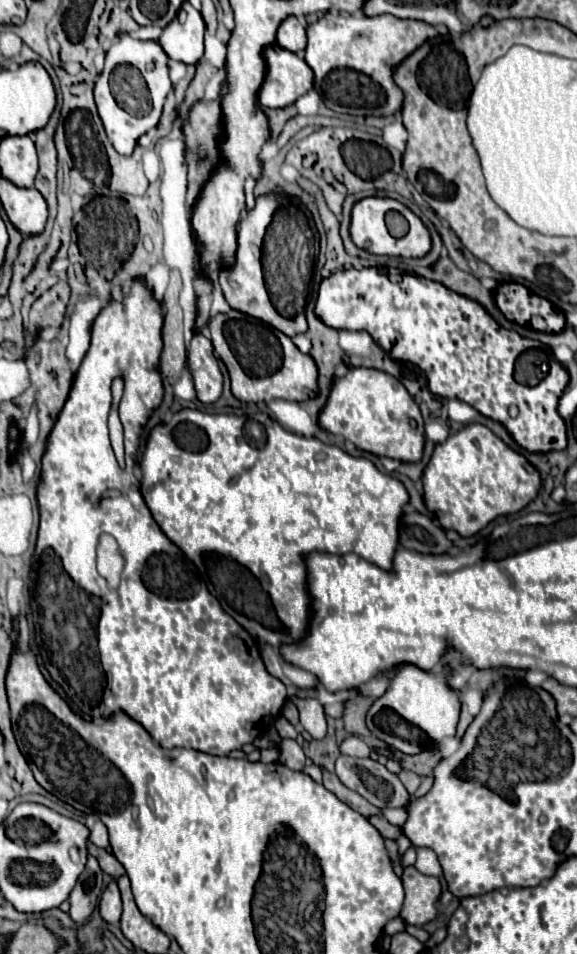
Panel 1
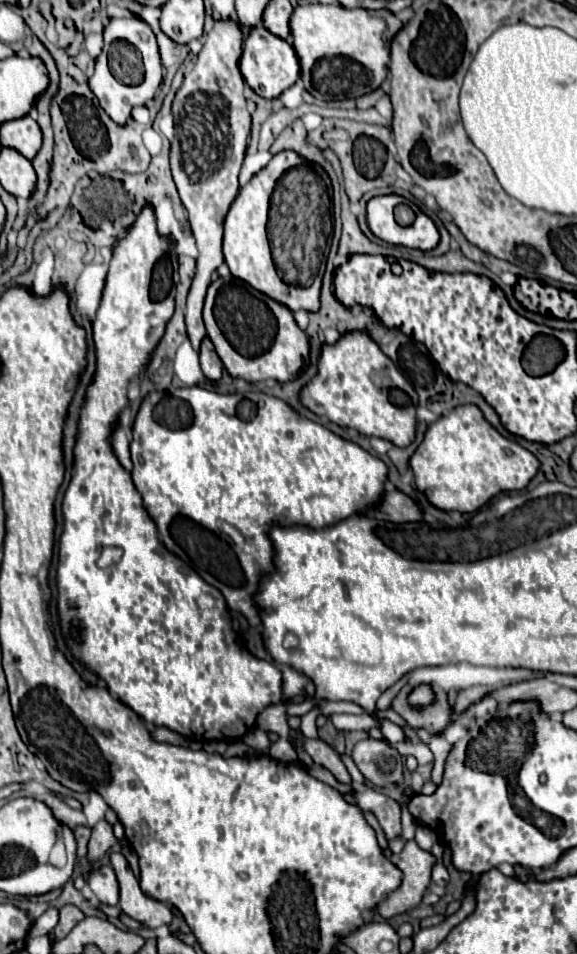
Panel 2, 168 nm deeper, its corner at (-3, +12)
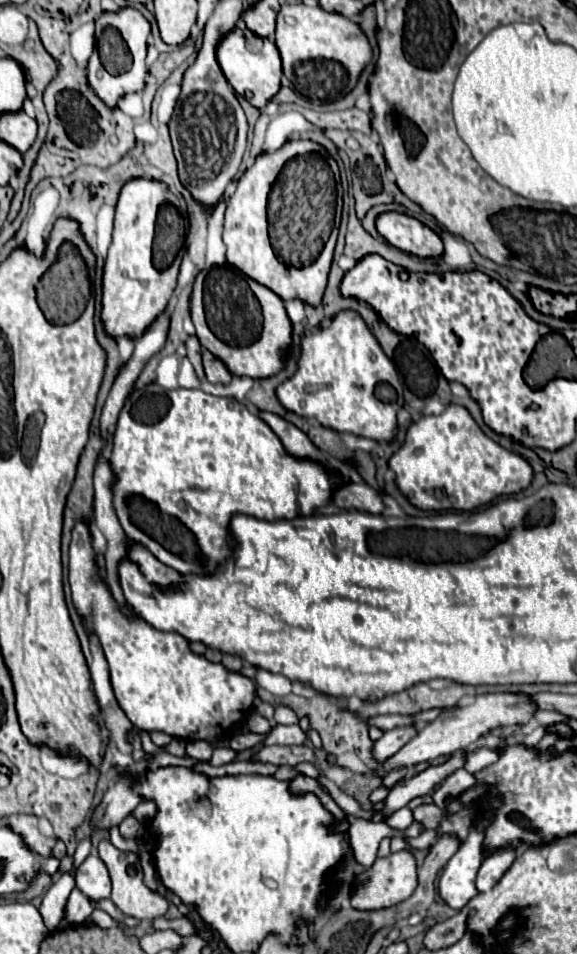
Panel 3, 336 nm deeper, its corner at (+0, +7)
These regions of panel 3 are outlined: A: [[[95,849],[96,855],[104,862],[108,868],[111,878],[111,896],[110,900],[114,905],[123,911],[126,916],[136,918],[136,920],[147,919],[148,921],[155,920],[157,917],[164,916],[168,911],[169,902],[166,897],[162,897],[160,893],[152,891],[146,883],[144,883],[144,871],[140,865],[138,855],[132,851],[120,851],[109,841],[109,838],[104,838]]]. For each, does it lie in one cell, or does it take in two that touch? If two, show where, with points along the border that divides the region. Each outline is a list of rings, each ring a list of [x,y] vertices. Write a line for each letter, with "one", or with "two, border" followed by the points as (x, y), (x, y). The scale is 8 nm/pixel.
A: one

